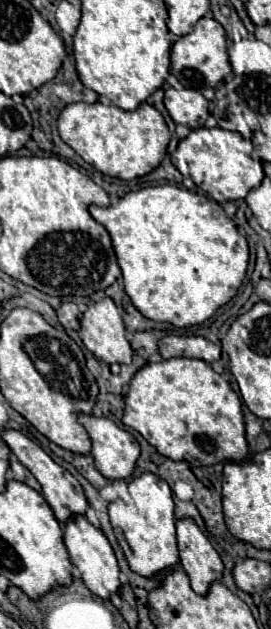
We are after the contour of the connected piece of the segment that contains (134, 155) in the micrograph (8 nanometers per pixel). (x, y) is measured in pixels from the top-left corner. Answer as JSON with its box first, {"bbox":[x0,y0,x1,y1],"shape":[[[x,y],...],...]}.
{"bbox":[59,102,171,180],"shape":[[[75,102],[63,108],[59,116],[59,134],[87,164],[105,176],[119,180],[133,180],[155,170],[171,140],[171,132],[161,112],[143,102],[137,110],[127,112],[117,106],[103,106],[101,102]]]}

